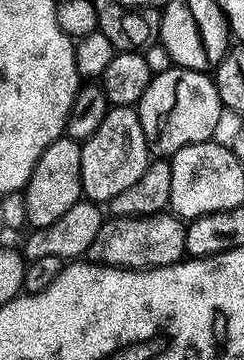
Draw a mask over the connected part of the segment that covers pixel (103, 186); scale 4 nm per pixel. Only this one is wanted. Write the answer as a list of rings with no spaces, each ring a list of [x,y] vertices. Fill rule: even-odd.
[[[131,106],[108,107],[104,121],[87,140],[81,144],[81,182],[83,196],[92,202],[108,202],[123,190],[129,190],[145,174],[149,163],[149,149],[145,130],[141,130],[141,118]]]

